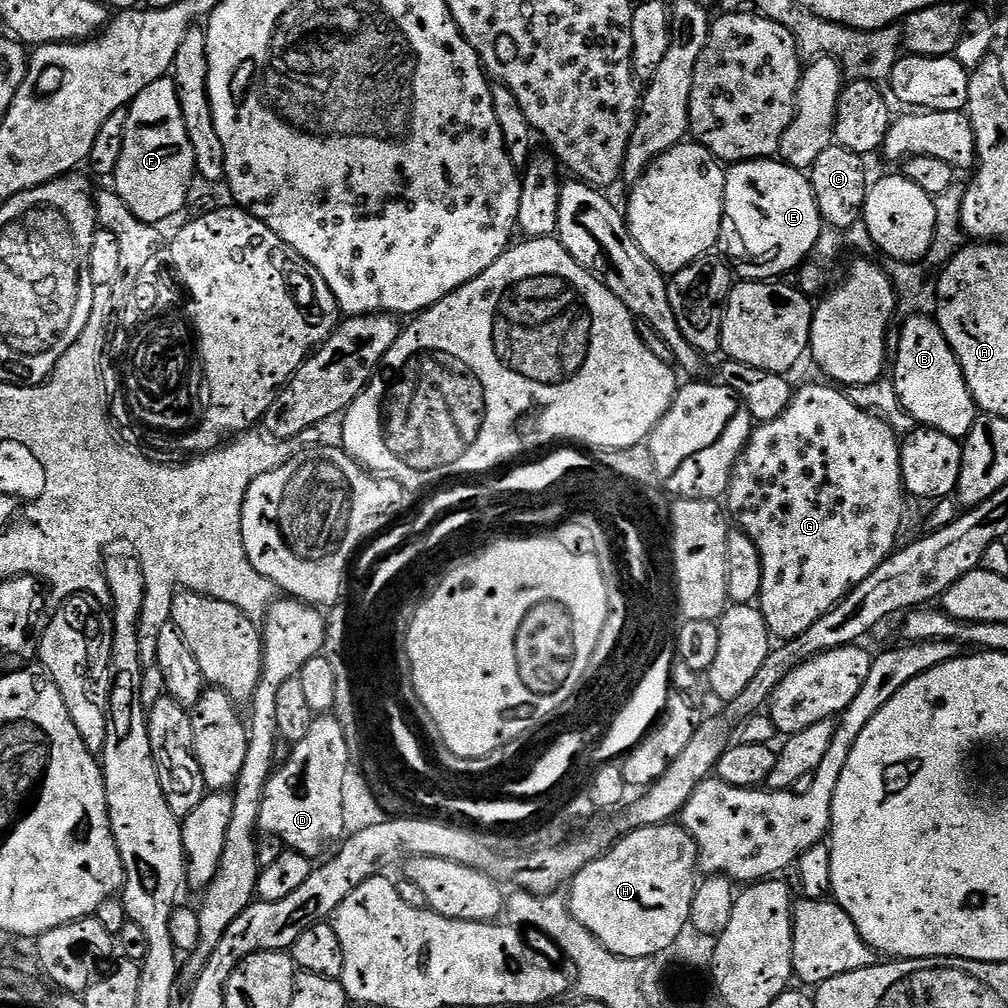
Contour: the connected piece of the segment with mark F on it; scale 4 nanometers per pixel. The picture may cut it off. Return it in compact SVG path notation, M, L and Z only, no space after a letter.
M170 78L150 82L138 98L128 105L126 118L126 138L122 146L122 158L114 173L114 191L125 200L125 205L140 220L150 225L163 225L163 220L185 211L188 197L193 191L192 179L197 179L194 146L190 146L190 138L186 134L186 122L182 122L182 106L178 102L176 83Z

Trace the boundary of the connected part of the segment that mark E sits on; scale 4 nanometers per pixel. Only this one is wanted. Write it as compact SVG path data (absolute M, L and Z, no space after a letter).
M776 158L731 165L725 171L723 202L724 220L718 242L721 250L723 248L729 255L726 255L727 263L739 279L779 279L783 277L780 275L799 269L815 251L824 223L814 198L811 179L801 169L790 167Z

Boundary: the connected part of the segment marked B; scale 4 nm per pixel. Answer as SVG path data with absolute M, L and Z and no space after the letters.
M931 315L910 316L903 323L900 341L894 344L894 383L900 407L917 420L917 425L933 428L947 436L967 436L978 418L978 409L966 386L962 366L946 342L940 325Z

